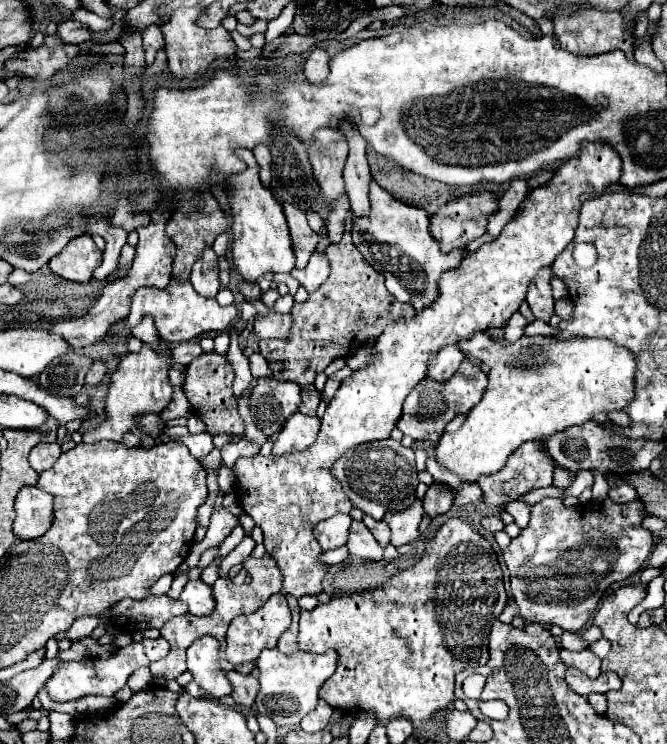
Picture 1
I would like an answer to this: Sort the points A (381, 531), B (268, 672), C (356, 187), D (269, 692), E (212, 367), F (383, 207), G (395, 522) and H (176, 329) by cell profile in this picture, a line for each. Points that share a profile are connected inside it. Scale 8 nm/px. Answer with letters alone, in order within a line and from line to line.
A
B D
C
E
F
G
H

